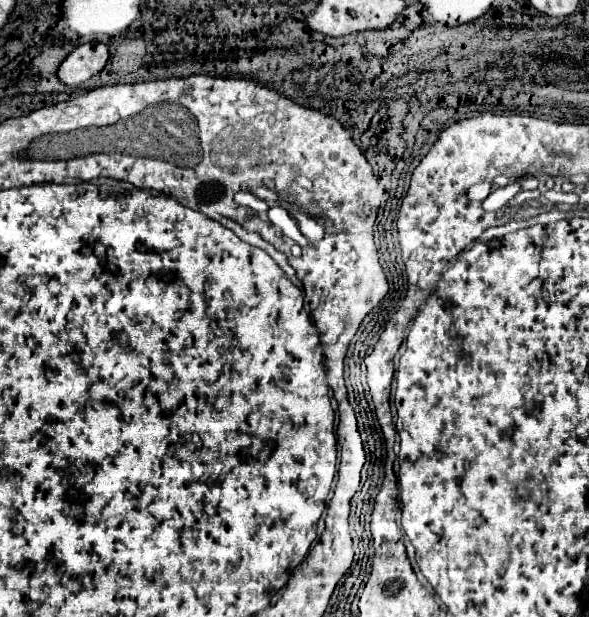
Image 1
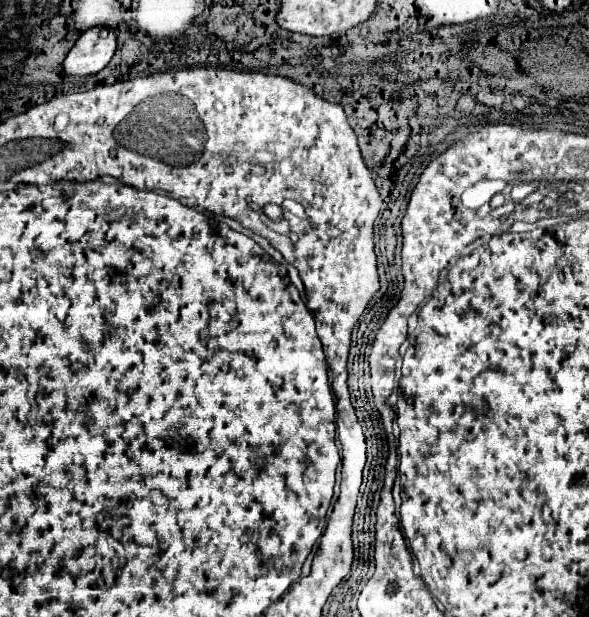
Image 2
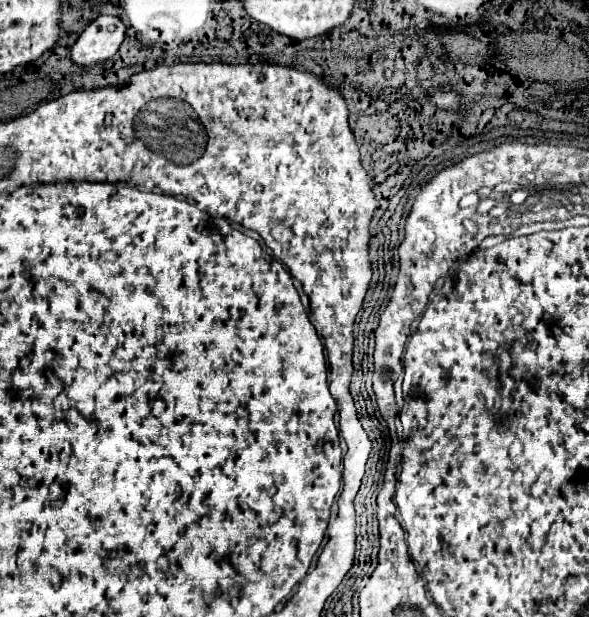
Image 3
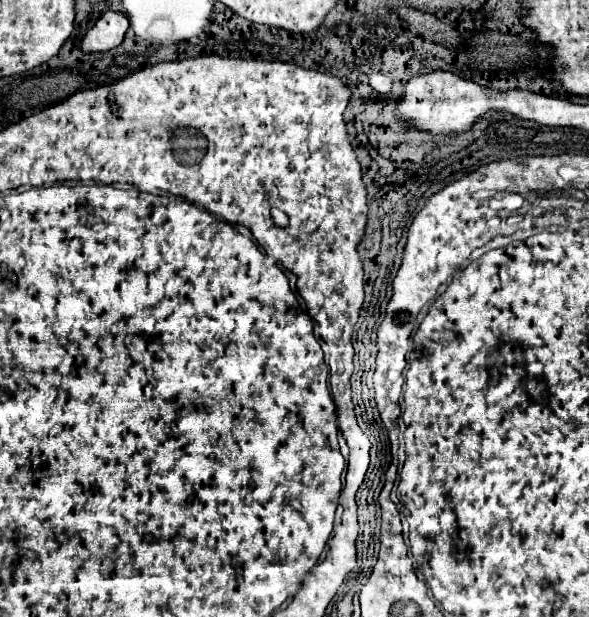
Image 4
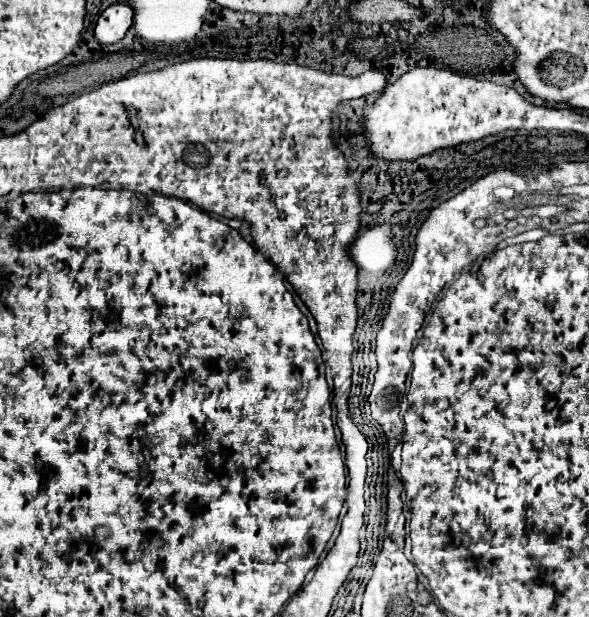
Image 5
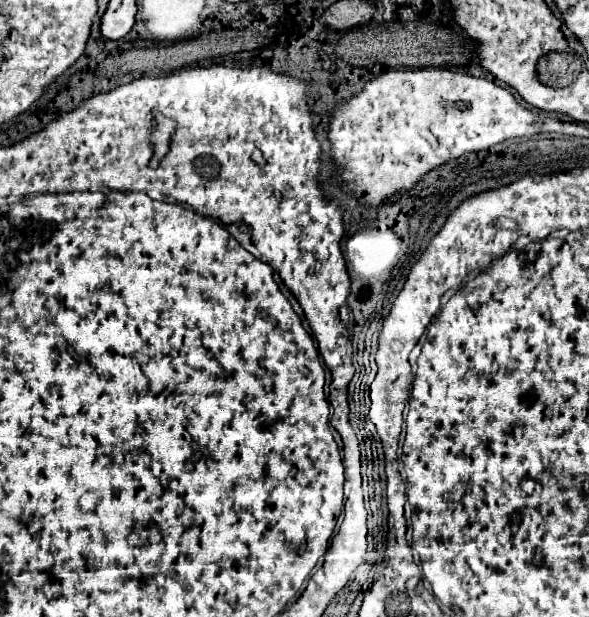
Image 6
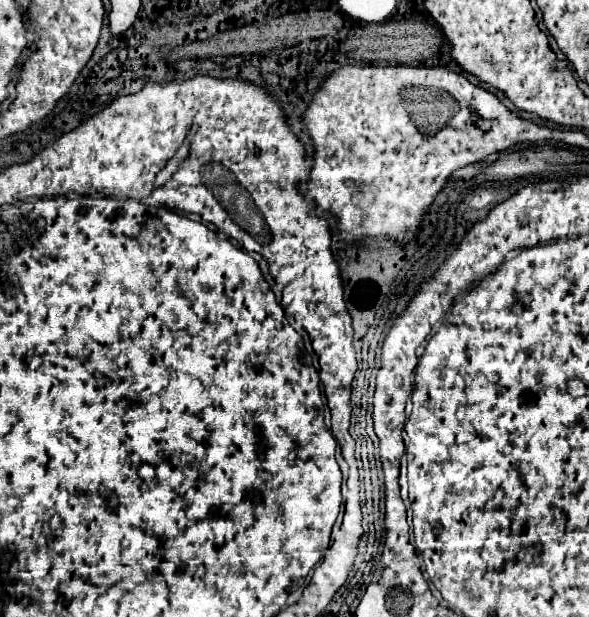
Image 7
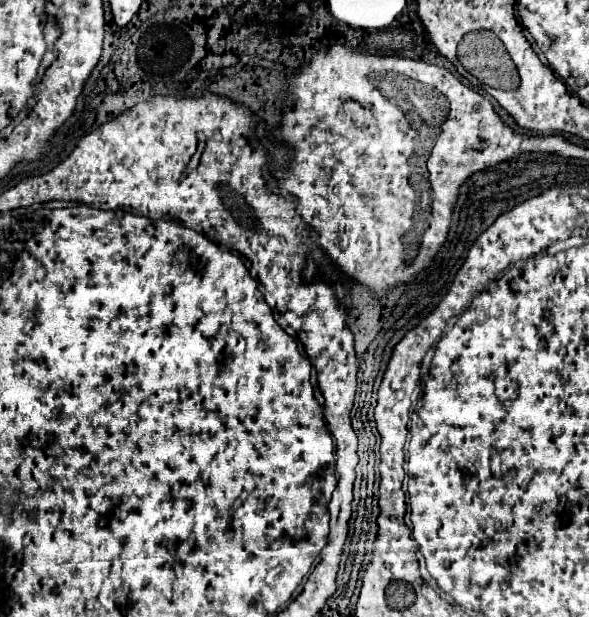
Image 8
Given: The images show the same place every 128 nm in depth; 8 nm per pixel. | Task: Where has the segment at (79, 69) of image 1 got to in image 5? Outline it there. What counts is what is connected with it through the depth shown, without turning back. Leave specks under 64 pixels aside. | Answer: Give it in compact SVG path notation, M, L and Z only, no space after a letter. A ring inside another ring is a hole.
M116 2L112 6L108 6L100 18L98 24L94 28L96 40L100 44L114 44L118 40L124 38L124 34L128 32L128 28L132 26L132 8L126 2Z

